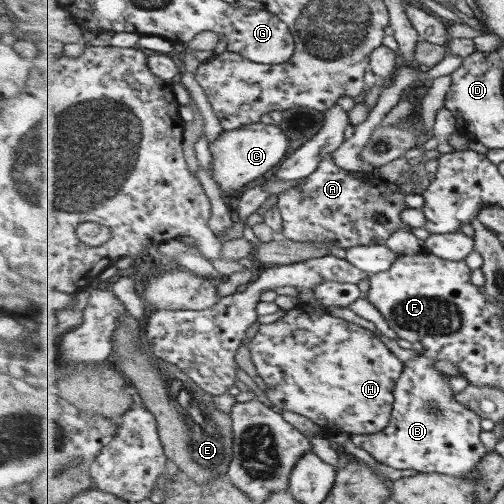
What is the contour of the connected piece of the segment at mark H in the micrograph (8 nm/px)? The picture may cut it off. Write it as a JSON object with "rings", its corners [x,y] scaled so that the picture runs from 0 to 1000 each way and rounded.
{"rings":[[[577,611],[544,641],[518,641],[508,665],[486,681],[500,718],[526,758],[532,794],[560,815],[573,813],[613,829],[649,857],[744,861],[772,845],[782,812],[782,776],[788,756],[802,742],[802,718],[792,714],[760,675],[681,631],[657,627],[645,611]]]}

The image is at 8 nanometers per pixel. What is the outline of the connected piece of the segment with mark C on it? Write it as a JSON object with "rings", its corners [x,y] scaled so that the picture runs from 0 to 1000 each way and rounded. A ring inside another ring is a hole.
{"rings":[[[514,240],[466,260],[442,258],[417,286],[423,353],[440,377],[440,385],[466,389],[470,381],[506,367],[548,337],[569,310],[571,294],[573,276],[550,244],[530,248]]]}

